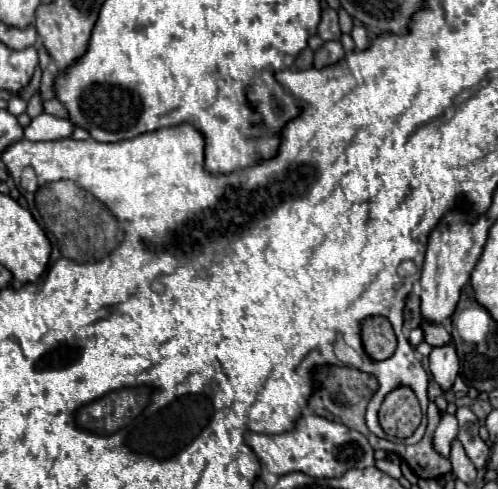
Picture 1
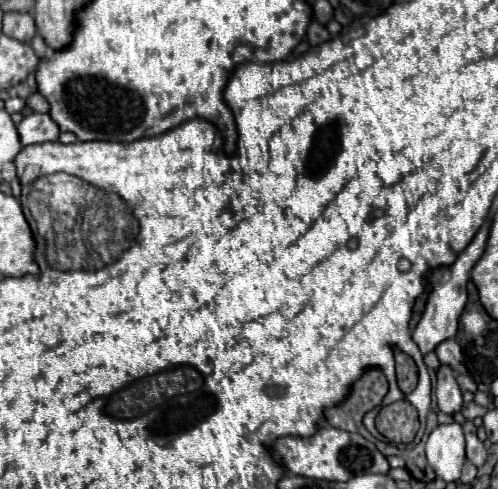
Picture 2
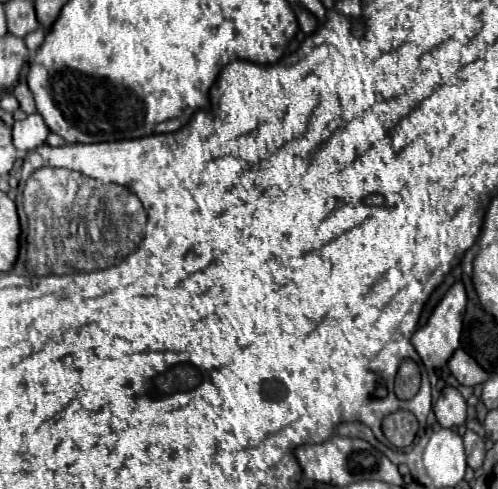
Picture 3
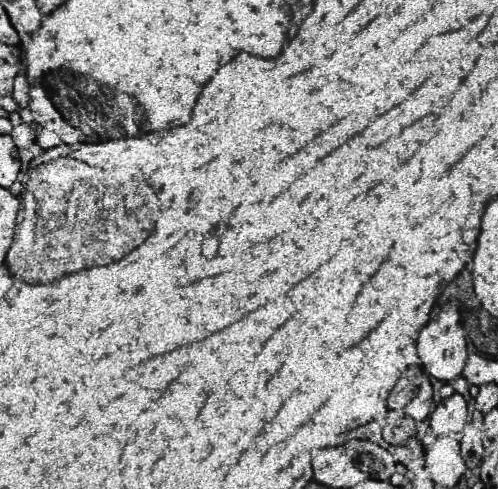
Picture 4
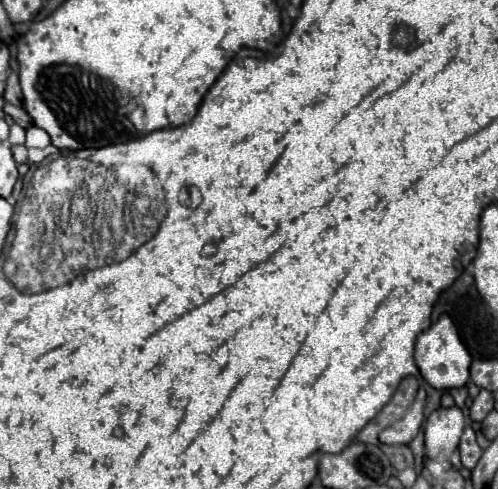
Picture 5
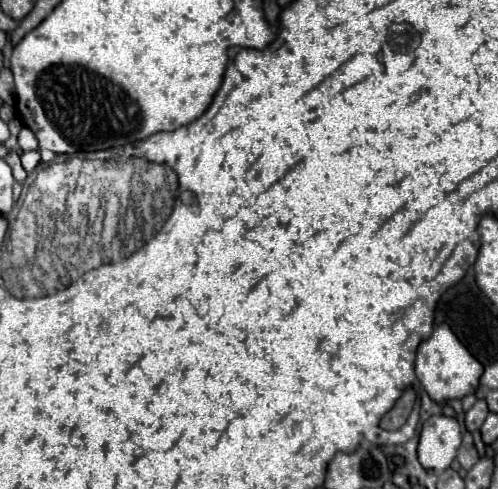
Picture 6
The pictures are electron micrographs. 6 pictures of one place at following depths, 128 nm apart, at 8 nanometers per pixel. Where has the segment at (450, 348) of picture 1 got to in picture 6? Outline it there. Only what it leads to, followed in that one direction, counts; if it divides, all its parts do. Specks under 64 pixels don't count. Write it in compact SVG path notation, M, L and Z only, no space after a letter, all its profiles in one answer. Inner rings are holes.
M444 414L430 416L420 430L418 460L424 468L444 470L456 458L460 442L462 434L456 418L448 418Z

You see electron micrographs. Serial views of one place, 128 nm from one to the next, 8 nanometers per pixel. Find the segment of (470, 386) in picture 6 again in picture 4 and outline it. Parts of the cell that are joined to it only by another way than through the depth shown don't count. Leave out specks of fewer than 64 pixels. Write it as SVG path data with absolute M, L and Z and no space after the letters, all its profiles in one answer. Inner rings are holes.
M450 302L444 304L434 320L429 320L420 330L416 352L418 352L418 358L420 358L422 366L426 368L426 372L432 378L436 378L440 382L452 382L456 376L460 376L462 368L464 368L464 362L466 362L466 356L468 356L466 340L462 336L460 308L456 308Z

